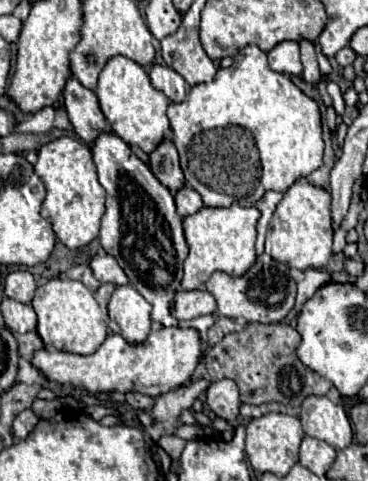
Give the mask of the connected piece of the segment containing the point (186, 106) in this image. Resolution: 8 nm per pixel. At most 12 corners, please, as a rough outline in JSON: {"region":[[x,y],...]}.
{"region":[[246,46],[168,106],[186,184],[256,204],[322,166],[320,108]]}

